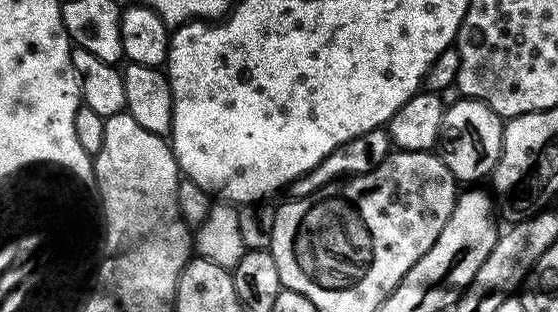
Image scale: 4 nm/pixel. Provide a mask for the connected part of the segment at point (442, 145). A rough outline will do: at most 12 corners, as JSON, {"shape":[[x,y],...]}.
{"shape":[[463,98],[444,109],[435,151],[459,182],[492,177],[502,117]]}

